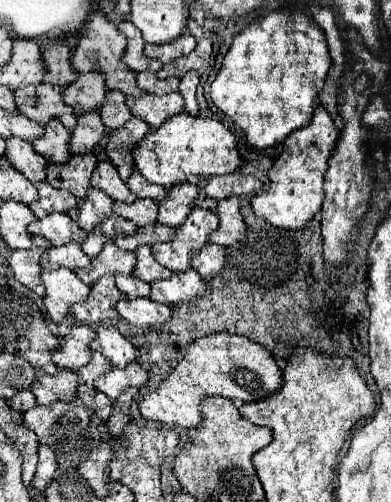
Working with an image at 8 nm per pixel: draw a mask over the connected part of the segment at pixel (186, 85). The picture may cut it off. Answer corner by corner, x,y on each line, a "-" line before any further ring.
190,71
180,79
180,95
186,99
186,111
190,115
198,115
198,101
196,101
196,87
198,87
200,79
198,73

